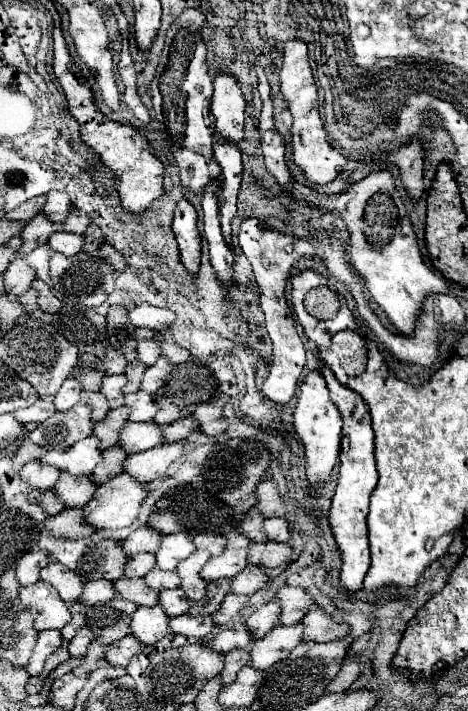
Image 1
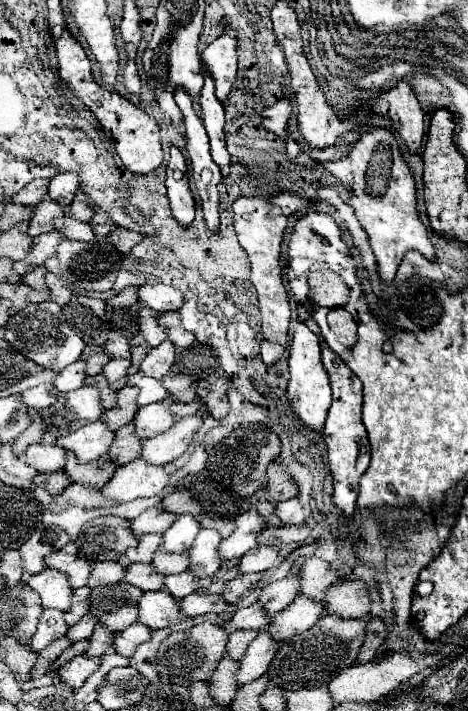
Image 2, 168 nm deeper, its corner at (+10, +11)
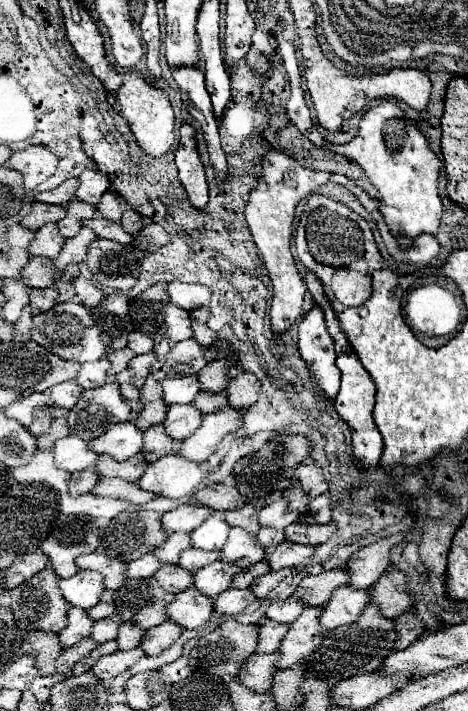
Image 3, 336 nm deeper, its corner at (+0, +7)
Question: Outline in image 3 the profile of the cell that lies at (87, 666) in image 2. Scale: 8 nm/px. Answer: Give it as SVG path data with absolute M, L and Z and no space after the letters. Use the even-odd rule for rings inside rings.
M132 648L132 650L118 650L114 654L102 656L94 666L92 672L100 678L100 680L110 680L118 674L122 674L124 670L128 670L130 666L134 666L142 656L146 656L142 652L142 648Z

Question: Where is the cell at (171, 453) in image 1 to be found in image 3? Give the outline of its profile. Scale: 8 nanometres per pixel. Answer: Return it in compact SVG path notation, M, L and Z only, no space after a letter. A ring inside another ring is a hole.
M224 408L212 414L206 414L202 420L202 426L186 440L180 442L178 454L194 460L194 462L206 462L222 442L224 436L236 432L242 426L242 416L248 408L236 410L236 408Z

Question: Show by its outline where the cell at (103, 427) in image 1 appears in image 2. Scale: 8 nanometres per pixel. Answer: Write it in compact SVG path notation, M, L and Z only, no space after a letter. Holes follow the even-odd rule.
M124 386L122 390L118 390L116 406L102 414L102 422L108 424L108 428L112 428L112 432L116 432L120 426L128 424L134 418L136 410L138 410L136 396L138 396L138 388Z

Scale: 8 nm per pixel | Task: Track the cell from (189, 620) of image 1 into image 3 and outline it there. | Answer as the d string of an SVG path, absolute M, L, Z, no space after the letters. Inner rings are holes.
M228 588L226 592L222 592L220 596L214 598L214 608L220 614L238 614L242 612L246 606L250 606L252 602L256 602L256 596L252 592L252 588Z

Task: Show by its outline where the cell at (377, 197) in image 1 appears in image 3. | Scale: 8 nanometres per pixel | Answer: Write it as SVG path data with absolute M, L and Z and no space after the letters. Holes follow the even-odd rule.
M380 102L372 106L362 116L356 138L346 144L328 144L328 148L356 160L364 168L364 174L378 190L380 210L400 246L410 246L414 236L422 232L438 232L444 210L442 198L438 194L442 162L428 146L428 136L414 120L406 116L398 104Z

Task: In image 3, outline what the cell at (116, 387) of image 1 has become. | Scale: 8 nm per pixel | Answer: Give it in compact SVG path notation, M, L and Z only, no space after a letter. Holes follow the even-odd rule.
M148 352L148 354L142 354L142 356L136 356L130 360L130 368L134 372L134 378L132 378L132 384L142 388L142 384L146 382L148 374L150 374L150 368L152 364L156 362L156 354L154 352Z

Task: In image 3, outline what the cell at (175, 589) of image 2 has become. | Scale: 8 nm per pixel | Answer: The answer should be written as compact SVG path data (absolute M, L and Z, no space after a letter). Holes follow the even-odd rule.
M222 560L200 568L194 572L194 588L204 592L206 596L218 596L226 588L230 588L232 578L240 572L236 564L224 564Z

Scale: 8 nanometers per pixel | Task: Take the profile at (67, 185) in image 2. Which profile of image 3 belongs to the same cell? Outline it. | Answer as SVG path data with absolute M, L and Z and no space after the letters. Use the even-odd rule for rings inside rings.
M84 170L78 180L80 180L80 186L76 190L76 198L84 200L88 204L98 204L102 194L108 192L108 188L110 188L110 176L104 172Z

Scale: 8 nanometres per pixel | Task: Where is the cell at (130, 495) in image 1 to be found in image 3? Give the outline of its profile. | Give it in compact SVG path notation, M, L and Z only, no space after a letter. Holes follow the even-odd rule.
M172 452L152 462L144 476L138 480L138 486L158 496L184 498L190 496L208 474L210 470L206 470L202 464Z

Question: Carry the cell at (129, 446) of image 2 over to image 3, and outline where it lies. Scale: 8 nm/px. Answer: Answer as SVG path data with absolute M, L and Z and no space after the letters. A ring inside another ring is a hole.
M156 424L156 426L150 426L144 432L144 450L142 450L142 454L146 456L148 462L154 462L160 456L172 452L172 444L174 444L174 440L166 434L164 424Z

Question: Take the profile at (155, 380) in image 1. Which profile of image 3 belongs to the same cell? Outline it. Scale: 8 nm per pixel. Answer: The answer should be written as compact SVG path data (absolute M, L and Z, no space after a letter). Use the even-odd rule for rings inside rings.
M182 340L172 344L172 350L162 366L168 378L174 376L192 376L198 374L208 364L204 356L204 348L196 344L196 340Z

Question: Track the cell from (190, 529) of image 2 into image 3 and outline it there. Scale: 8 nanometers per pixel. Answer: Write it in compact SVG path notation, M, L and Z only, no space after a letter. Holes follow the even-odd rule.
M212 514L202 526L198 526L190 538L194 548L200 550L220 550L230 532L230 524L222 518L222 514Z

